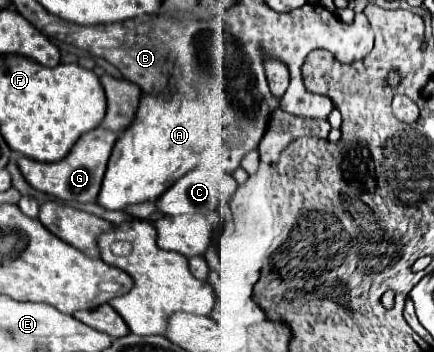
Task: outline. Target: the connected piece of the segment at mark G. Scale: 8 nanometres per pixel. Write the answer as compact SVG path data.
M103 126L93 128L89 132L83 134L83 138L77 140L77 144L69 150L69 154L53 164L45 164L45 162L37 162L31 160L27 156L17 158L17 166L21 170L21 174L25 176L25 180L35 188L41 190L45 194L57 196L61 200L77 200L77 202L95 202L97 194L101 190L101 182L105 176L105 168L107 168L107 160L111 156L113 144L117 140L117 134L111 130L105 130Z

